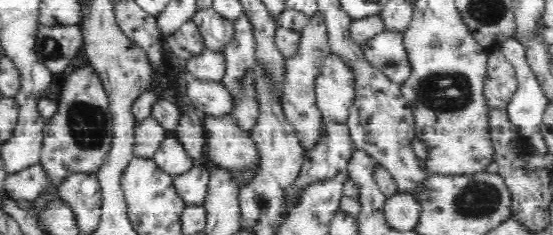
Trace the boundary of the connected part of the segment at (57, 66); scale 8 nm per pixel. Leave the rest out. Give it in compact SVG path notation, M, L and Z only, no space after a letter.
M80 25L39 27L36 38L36 55L42 65L54 74L67 73L83 53Z

